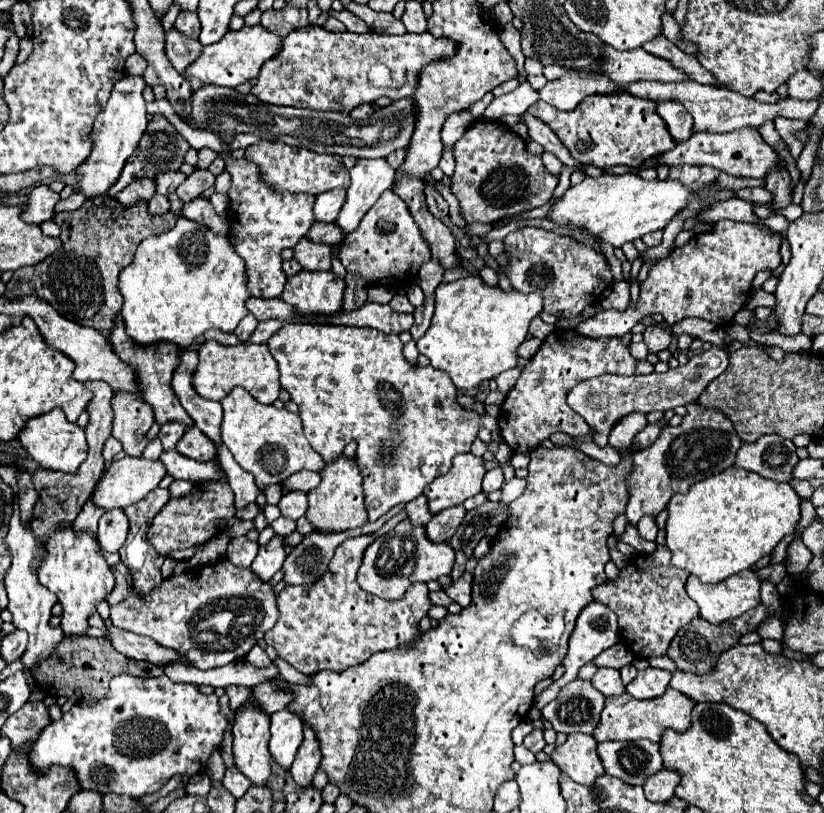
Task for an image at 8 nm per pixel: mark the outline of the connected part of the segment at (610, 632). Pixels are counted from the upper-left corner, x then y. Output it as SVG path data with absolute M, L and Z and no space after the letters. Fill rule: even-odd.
M590 602L586 608L582 608L582 612L580 612L580 616L578 616L578 620L576 620L576 628L574 628L574 632L572 632L572 636L570 636L568 652L566 652L566 656L564 656L564 660L562 660L562 664L564 664L564 668L566 668L566 674L564 674L560 680L552 682L552 686L546 688L546 690L536 698L534 704L536 704L538 708L544 708L550 700L554 700L554 698L558 696L558 692L560 692L560 688L562 688L564 684L568 684L570 680L576 678L578 670L580 670L584 664L588 664L594 656L598 656L602 650L614 646L616 642L618 642L618 622L616 622L616 614L614 614L610 608L606 608L604 604L600 604L600 602Z

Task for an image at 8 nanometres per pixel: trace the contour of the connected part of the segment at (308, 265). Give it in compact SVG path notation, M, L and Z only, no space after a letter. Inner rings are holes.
M304 238L294 246L294 260L304 270L332 270L332 264L328 264L328 260L330 260L328 246L314 244Z

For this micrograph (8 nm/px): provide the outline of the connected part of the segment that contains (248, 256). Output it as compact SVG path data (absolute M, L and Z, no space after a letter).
M222 154L226 162L226 170L232 176L230 186L230 242L234 244L236 252L246 262L246 288L253 297L279 298L286 284L286 276L282 272L282 258L280 252L284 248L292 248L314 224L312 206L314 196L310 194L278 194L270 190L264 182L260 182L260 172L256 164L240 158L234 160L230 154Z

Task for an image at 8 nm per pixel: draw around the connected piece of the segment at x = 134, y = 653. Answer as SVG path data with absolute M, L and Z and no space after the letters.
M106 620L106 626L110 628L112 646L128 658L152 662L152 664L158 664L158 666L166 666L170 662L188 664L184 656L178 656L178 652L174 652L172 648L162 648L156 640L150 640L146 636L138 636L138 634L130 634L126 630L114 628L110 620Z

